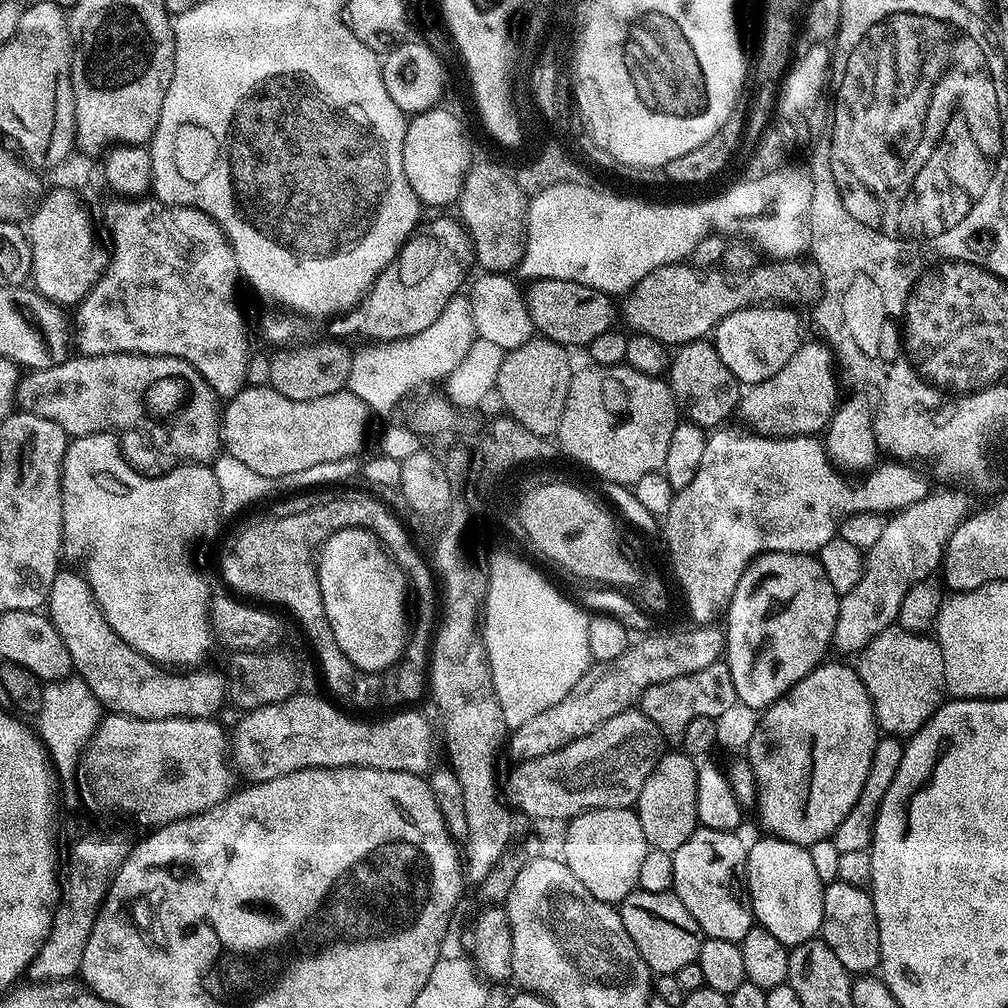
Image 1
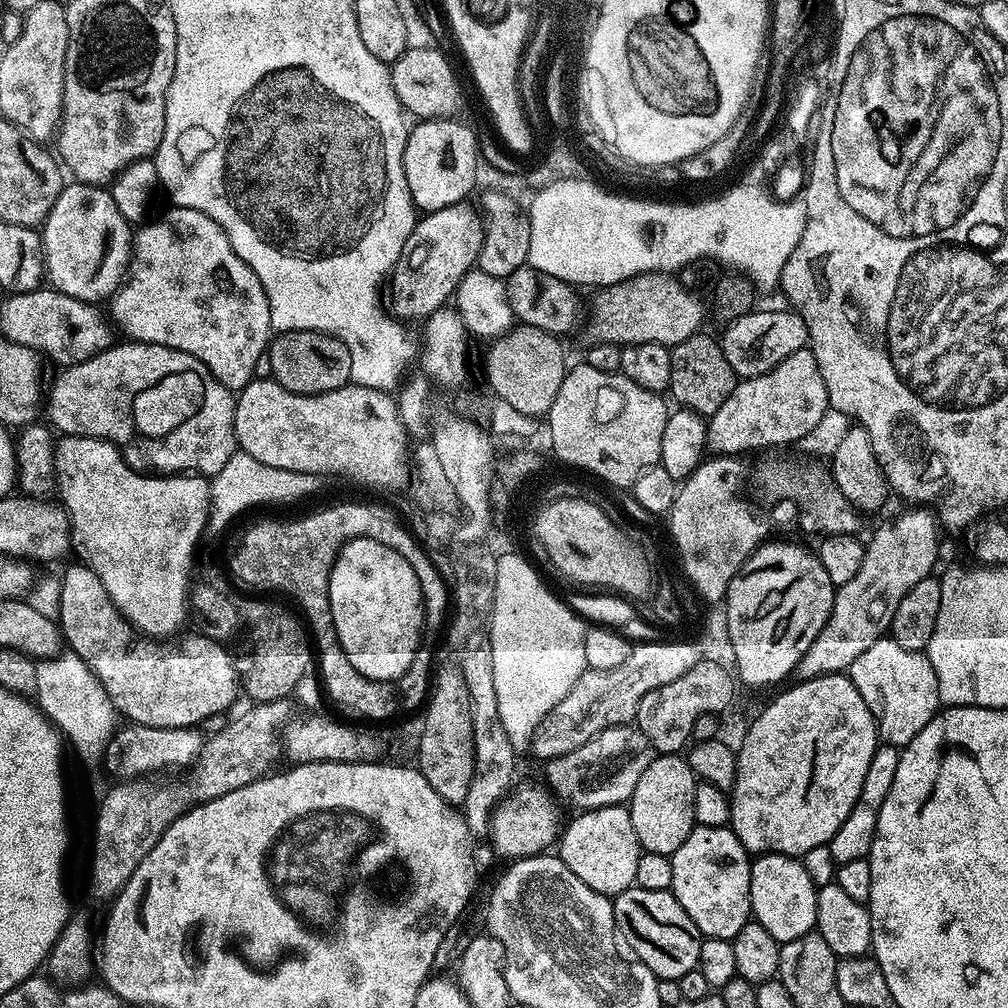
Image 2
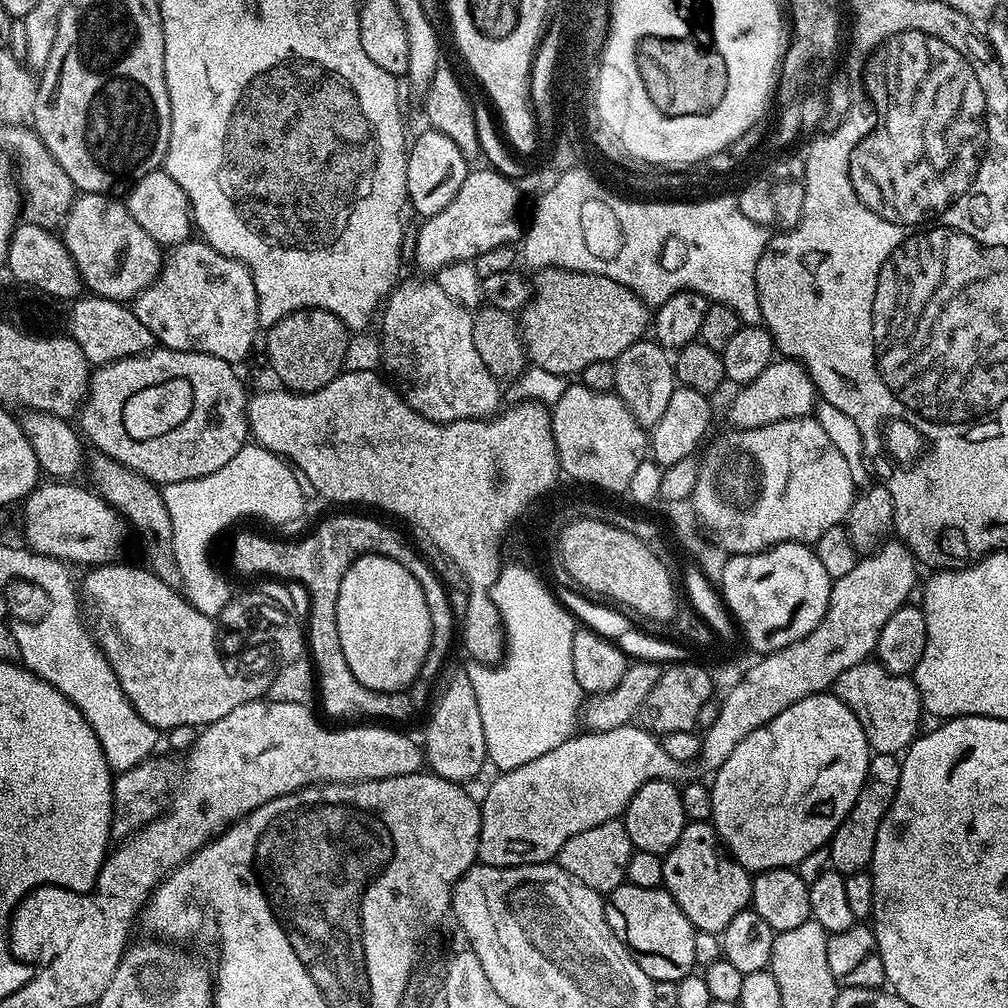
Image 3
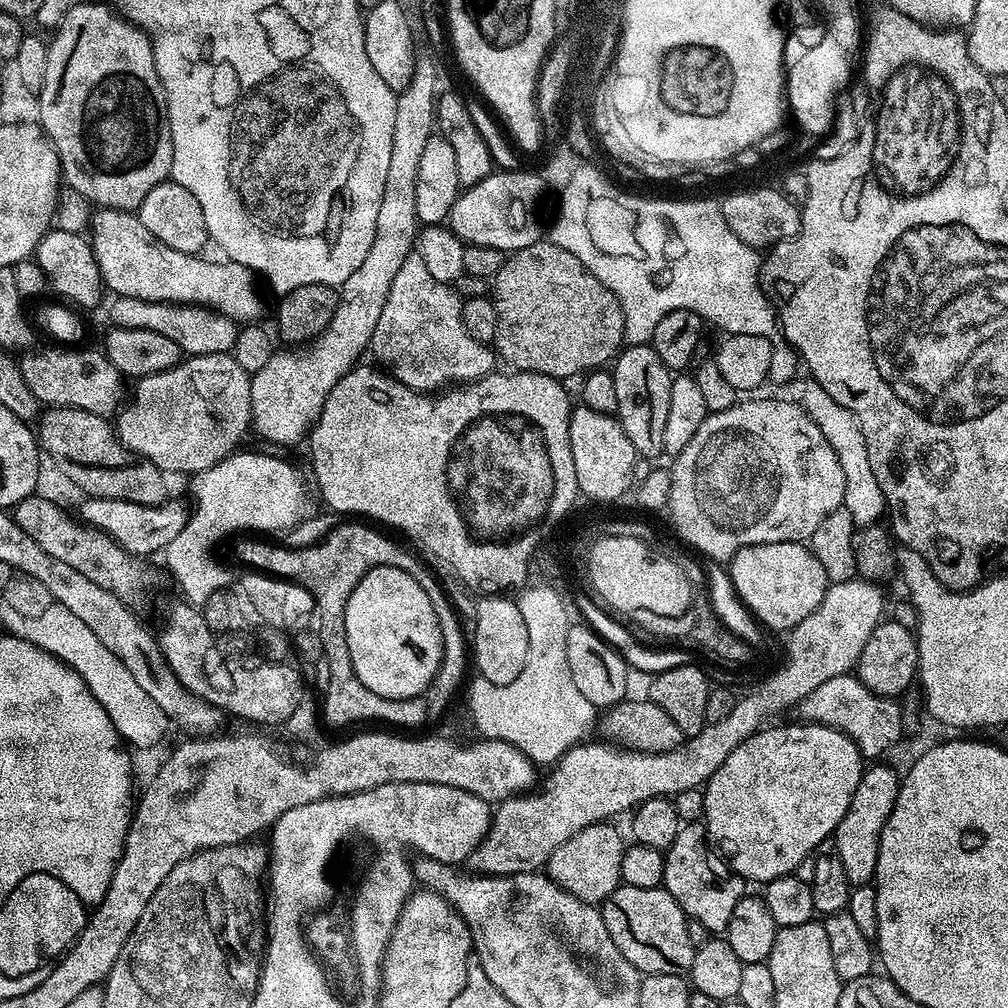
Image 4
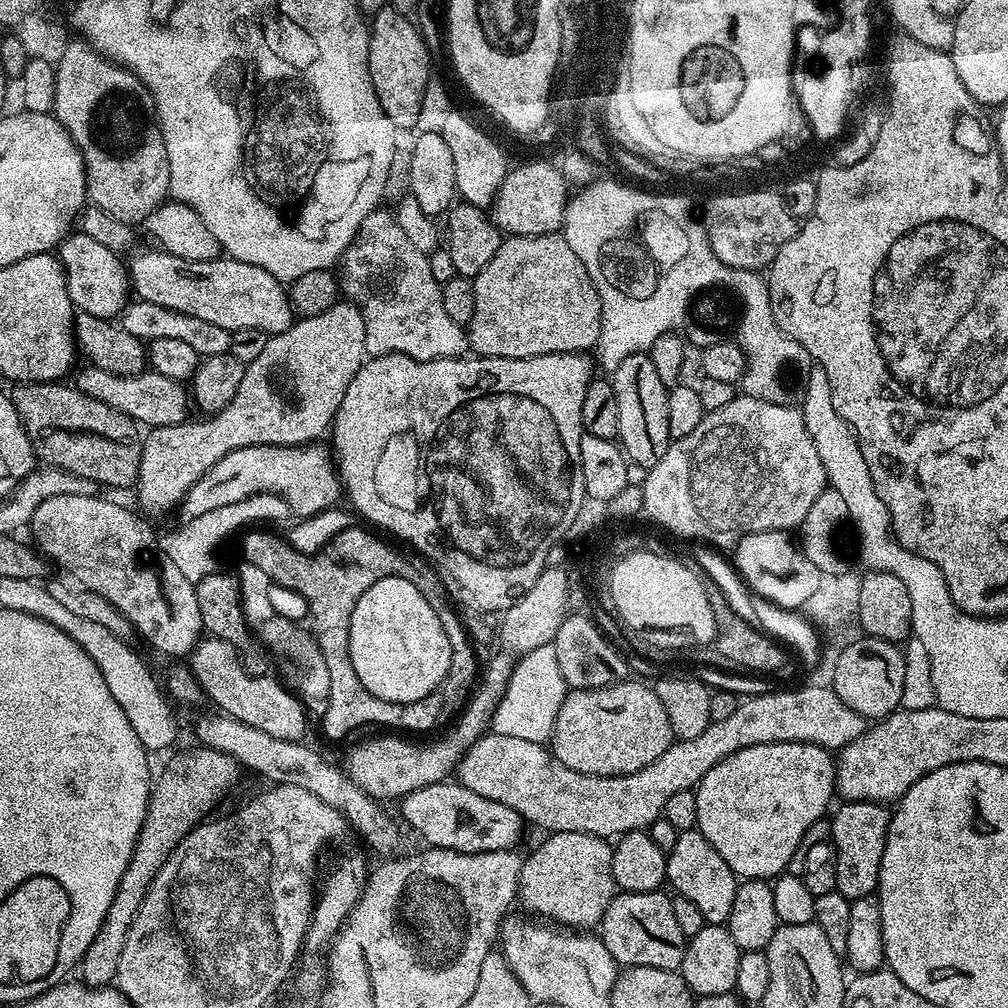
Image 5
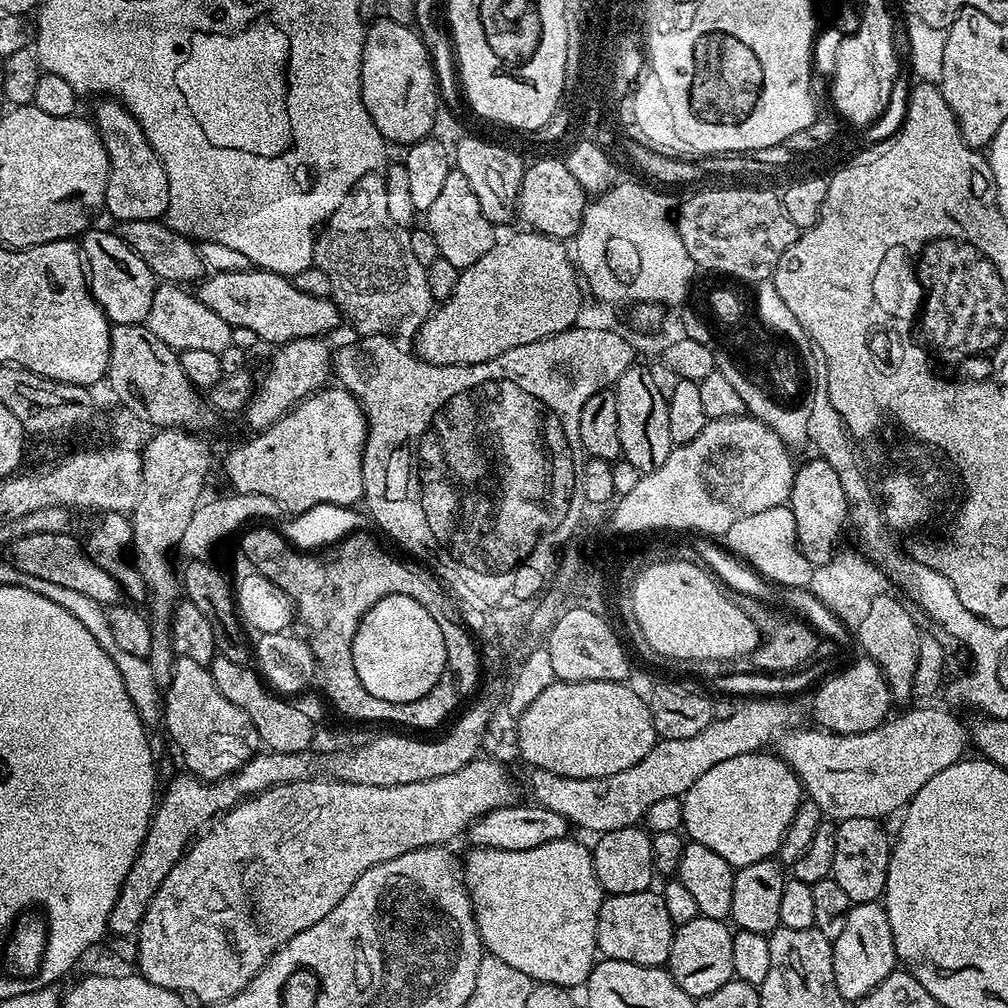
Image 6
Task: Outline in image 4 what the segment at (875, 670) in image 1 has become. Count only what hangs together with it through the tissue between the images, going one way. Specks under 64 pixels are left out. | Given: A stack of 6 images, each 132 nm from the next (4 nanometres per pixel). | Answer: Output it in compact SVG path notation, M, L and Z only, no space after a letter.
M855 674L830 678L830 682L822 682L822 686L818 686L818 690L810 690L810 694L806 694L806 698L802 701L803 708L803 719L807 723L825 724L831 728L837 728L839 732L844 732L859 746L860 755L865 758L883 757L880 755L883 752L890 751L899 742L900 735L905 735L906 732L904 727L904 710L901 701L890 696L876 695Z

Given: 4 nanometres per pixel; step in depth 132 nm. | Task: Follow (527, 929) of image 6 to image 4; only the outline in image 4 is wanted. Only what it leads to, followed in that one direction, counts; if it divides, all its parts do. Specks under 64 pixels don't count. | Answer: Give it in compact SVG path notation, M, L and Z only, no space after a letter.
M601 822L586 826L574 838L562 842L554 854L550 854L546 865L546 875L559 888L564 888L587 904L603 905L608 895L619 888L622 881L622 854L626 847L626 840L620 837L620 832L615 828L615 823Z

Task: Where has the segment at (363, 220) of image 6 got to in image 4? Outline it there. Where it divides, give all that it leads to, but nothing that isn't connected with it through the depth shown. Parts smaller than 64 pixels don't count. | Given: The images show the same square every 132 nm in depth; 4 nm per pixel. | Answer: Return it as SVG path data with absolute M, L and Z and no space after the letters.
M418 254L408 255L401 269L394 275L389 296L382 307L382 318L378 318L378 326L372 335L370 352L385 364L383 367L392 379L413 388L415 392L425 394L432 394L449 386L471 384L473 380L492 375L498 364L497 353L489 345L478 342L470 338L470 334L466 334L466 326L462 326L461 303L461 297L457 295L454 287L436 281L428 273L426 262L422 262Z

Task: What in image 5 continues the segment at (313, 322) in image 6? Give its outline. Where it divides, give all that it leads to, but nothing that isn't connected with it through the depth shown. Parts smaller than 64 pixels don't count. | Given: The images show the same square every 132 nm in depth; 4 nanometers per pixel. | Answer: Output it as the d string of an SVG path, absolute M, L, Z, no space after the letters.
M155 250L156 252L140 252L133 258L132 264L127 265L126 271L130 281L130 288L133 293L139 299L150 302L154 306L166 306L167 308L173 308L175 312L181 312L187 316L193 316L194 318L203 318L206 322L211 322L214 326L222 326L222 330L227 332L234 332L236 330L242 330L243 327L247 329L255 329L267 332L269 334L275 334L277 332L285 332L287 328L294 322L294 313L292 311L292 303L288 301L288 293L285 285L281 281L275 280L270 274L266 274L266 270L262 270L262 266L250 266L250 262L242 262L241 260L233 260L231 258L221 258L219 260L211 260L210 262L190 262L186 258L178 258L174 254L163 250Z

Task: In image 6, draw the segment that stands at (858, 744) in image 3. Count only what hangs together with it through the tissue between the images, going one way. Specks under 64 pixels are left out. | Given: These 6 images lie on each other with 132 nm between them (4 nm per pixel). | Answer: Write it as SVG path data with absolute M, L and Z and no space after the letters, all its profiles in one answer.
M761 750L750 754L738 754L738 758L726 758L718 766L710 766L694 786L684 793L682 814L684 815L683 831L687 839L694 844L710 846L714 854L726 858L733 869L750 866L750 862L771 860L780 851L780 843L798 810L802 799L800 780L791 766L781 760L779 755Z

